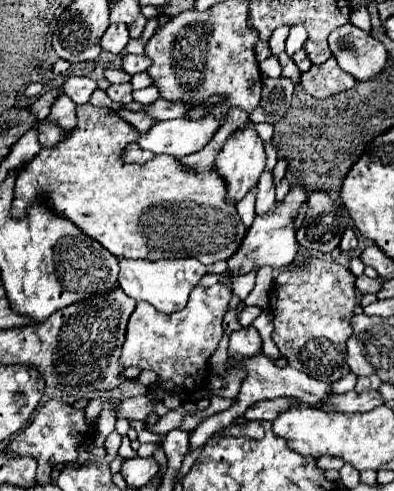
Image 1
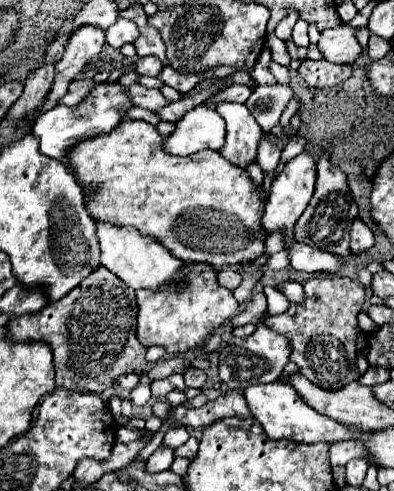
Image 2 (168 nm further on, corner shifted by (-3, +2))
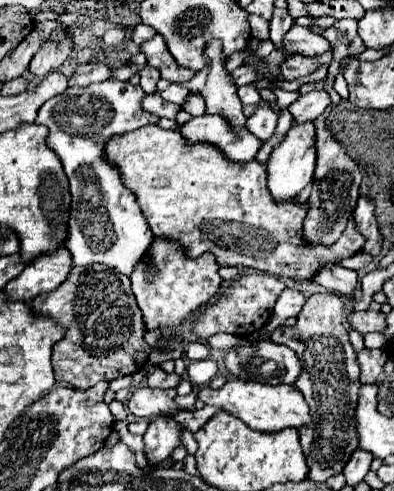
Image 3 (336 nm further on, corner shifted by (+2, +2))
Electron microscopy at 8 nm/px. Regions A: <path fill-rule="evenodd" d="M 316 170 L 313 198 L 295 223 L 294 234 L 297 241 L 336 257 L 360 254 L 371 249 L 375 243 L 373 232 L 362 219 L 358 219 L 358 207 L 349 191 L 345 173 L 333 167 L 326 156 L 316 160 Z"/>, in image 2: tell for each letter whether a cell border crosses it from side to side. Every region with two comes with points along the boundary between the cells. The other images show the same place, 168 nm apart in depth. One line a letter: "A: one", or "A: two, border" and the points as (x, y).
A: two, border (357, 219), (352, 223), (349, 230), (349, 248), (351, 253)

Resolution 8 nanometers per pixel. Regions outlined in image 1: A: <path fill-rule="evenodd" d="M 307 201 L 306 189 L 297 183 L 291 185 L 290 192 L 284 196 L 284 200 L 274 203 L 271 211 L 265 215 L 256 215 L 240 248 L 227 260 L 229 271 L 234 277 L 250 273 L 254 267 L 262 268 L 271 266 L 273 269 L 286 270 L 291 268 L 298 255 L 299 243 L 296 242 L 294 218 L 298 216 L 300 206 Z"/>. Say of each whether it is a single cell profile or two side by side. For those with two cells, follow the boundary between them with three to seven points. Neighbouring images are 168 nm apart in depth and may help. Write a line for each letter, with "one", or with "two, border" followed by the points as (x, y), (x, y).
A: one

